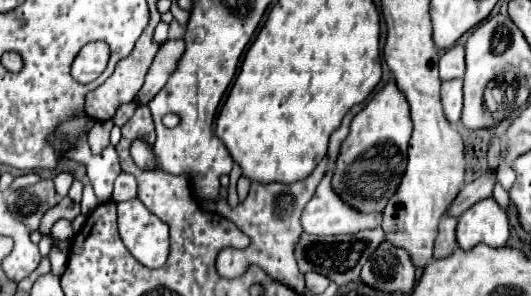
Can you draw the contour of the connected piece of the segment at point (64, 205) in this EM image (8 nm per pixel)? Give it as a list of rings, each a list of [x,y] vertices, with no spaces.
[[[63,198],[55,208],[51,208],[49,212],[45,212],[39,230],[41,230],[41,234],[47,236],[47,234],[51,234],[51,228],[53,228],[53,224],[55,224],[57,220],[61,220],[61,218],[65,218],[65,220],[75,220],[77,216],[79,216],[79,204],[71,202],[71,198]]]

